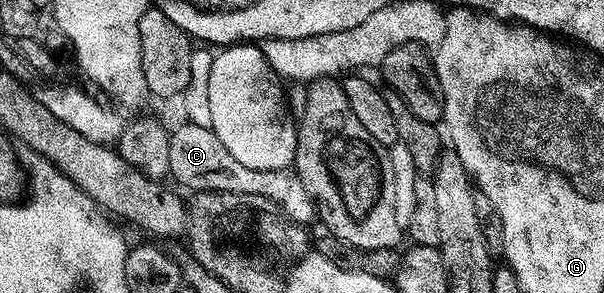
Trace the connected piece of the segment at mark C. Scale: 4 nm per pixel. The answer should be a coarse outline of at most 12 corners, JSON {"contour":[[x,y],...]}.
{"contour":[[210,126],[170,131],[169,174],[191,192],[265,196],[296,224],[315,201],[294,169],[245,168]]}

